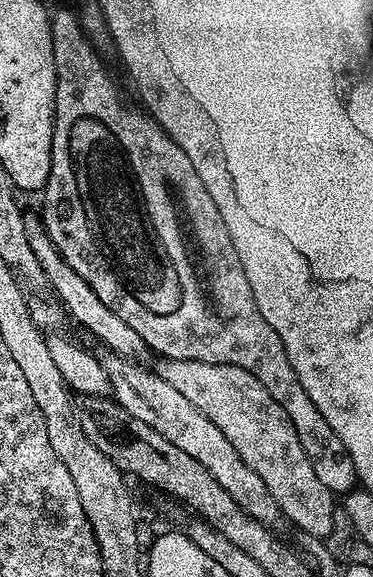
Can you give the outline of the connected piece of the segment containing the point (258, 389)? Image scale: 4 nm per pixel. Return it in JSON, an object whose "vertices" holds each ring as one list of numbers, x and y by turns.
{"vertices":[[161,358,159,362,154,367,156,374,170,381,170,385,174,385,174,389,178,389,178,393,182,393,182,397,186,397,186,401,194,405,194,409,202,409,202,413,206,413,206,417,210,417,210,421,214,421,214,425,218,425,222,433,226,433,226,441,234,445,238,457,242,457,242,461,246,461,246,465,250,465,250,469,254,469,254,473,262,477,262,485,270,489,274,501,280,507,281,516,287,522,289,519,297,527,297,532,313,535,321,541,327,540,338,514,337,504,336,507,332,504,334,493,326,489,326,485,322,485,322,480,314,474,310,457,306,457,306,449,302,449,302,441,298,441,298,433,294,433,294,425,290,425,290,417,286,417,286,409,282,409,282,405,278,405,278,401,274,401,274,397,266,393,262,381,233,363,165,358]]}

